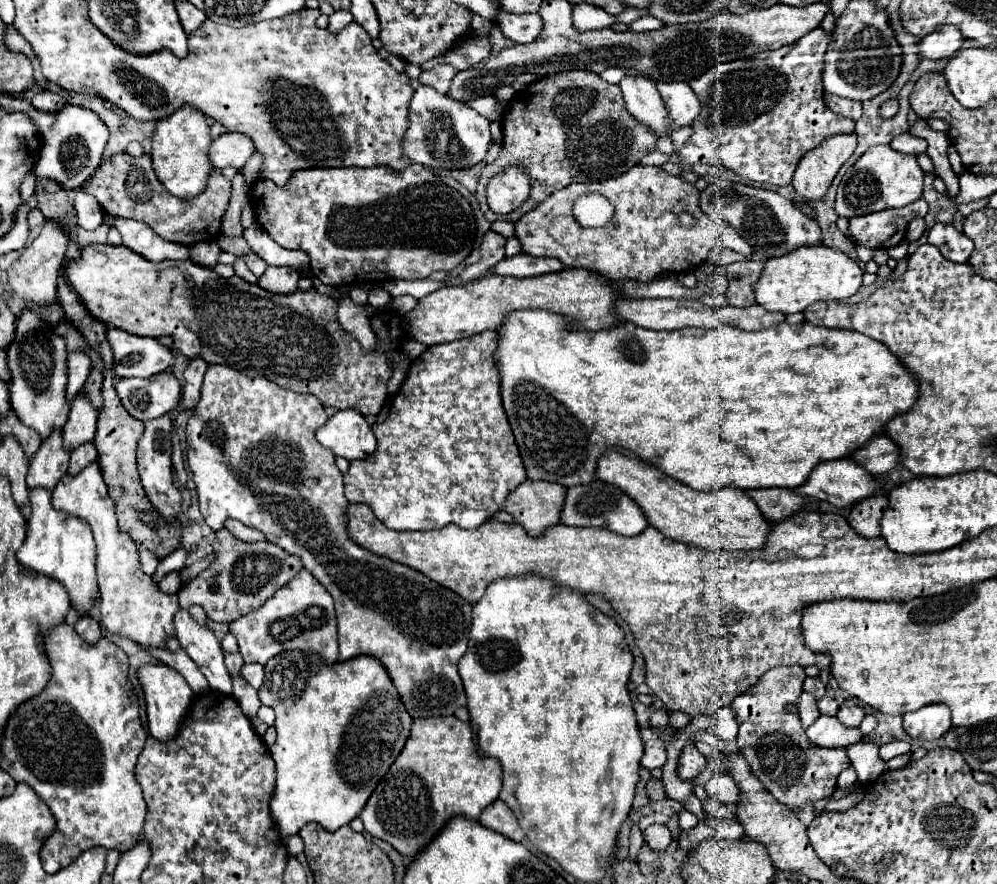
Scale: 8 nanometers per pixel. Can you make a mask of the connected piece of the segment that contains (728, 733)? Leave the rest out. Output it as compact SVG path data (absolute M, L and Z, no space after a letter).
M727 706L713 714L713 726L715 726L715 732L717 732L719 740L731 742L731 740L737 738L737 720Z

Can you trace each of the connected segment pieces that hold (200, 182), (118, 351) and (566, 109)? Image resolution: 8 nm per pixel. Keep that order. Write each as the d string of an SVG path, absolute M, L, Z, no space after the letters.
M183 106L171 116L167 116L165 120L157 122L157 128L153 134L151 158L153 158L153 170L169 194L181 200L191 200L191 198L197 198L205 190L211 172L215 172L209 160L211 142L213 140L209 136L205 114L195 108Z
M117 328L107 330L105 336L113 350L113 370L119 378L149 378L175 362L171 348L157 338L133 336Z
M589 70L549 74L533 82L513 96L501 124L501 154L493 164L485 166L475 192L487 222L491 222L491 218L485 190L493 172L511 166L525 168L531 180L529 202L537 204L573 182L601 182L627 172L639 164L645 154L653 152L657 142L657 136L645 128L645 124L633 120L625 108L619 86L603 82L599 74Z

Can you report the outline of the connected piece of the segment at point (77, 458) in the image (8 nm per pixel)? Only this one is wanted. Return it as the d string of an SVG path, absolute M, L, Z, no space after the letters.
M83 444L81 448L77 448L77 452L71 454L69 460L69 476L77 476L83 468L87 468L91 462L97 460L97 450L93 448L93 444Z

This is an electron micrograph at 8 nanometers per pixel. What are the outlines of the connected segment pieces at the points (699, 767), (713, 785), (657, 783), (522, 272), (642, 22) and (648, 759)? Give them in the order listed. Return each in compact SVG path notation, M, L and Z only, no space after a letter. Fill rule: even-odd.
M693 744L685 746L685 750L683 750L681 756L679 756L677 776L679 776L681 780L685 780L685 782L695 784L695 778L697 778L705 768L707 768L707 764L705 764L705 758L701 756L701 752L699 752Z
M713 774L713 778L707 782L705 790L709 792L711 798L723 802L723 804L739 804L739 786L731 776L725 774Z
M651 778L651 780L647 782L645 790L647 790L647 796L649 796L651 800L665 800L665 798L669 798L669 796L665 794L665 784L663 784L663 780Z
M517 254L515 258L503 258L499 264L495 264L491 268L491 274L527 278L527 276L541 276L541 274L561 272L561 270L565 270L565 264L561 264L561 260L533 258L529 254Z
M643 16L643 18L639 18L639 20L635 20L635 22L631 22L629 24L629 30L631 32L647 32L647 30L657 30L657 28L661 28L663 24L659 22L659 20L653 20L651 16Z
M645 728L645 730L641 730L641 740L645 744L645 754L643 754L641 766L645 766L647 770L663 766L665 760L667 760L667 756L665 756L665 746L657 738L657 734L653 734L649 728Z

